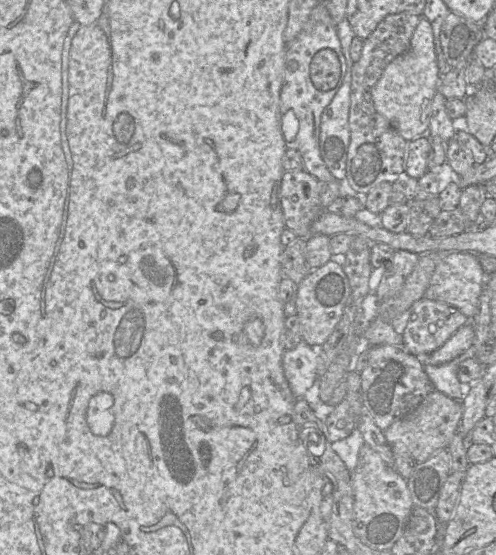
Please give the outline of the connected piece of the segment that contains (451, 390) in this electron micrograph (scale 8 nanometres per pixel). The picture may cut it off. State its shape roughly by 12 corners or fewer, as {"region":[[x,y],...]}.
{"region":[[462,354],[440,365],[424,364],[434,390],[462,401],[466,385],[459,381]]}

